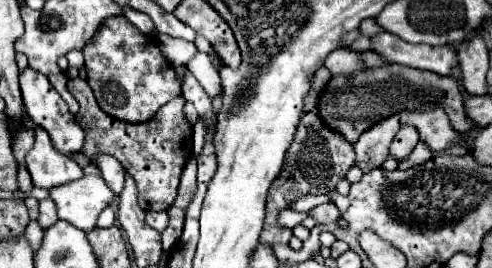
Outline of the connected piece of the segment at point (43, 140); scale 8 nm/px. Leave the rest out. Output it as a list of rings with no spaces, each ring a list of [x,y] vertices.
[[[34,128],[34,132],[36,142],[26,156],[26,168],[32,176],[34,186],[50,190],[84,176],[82,168],[72,158],[52,146],[50,136],[44,128]]]

